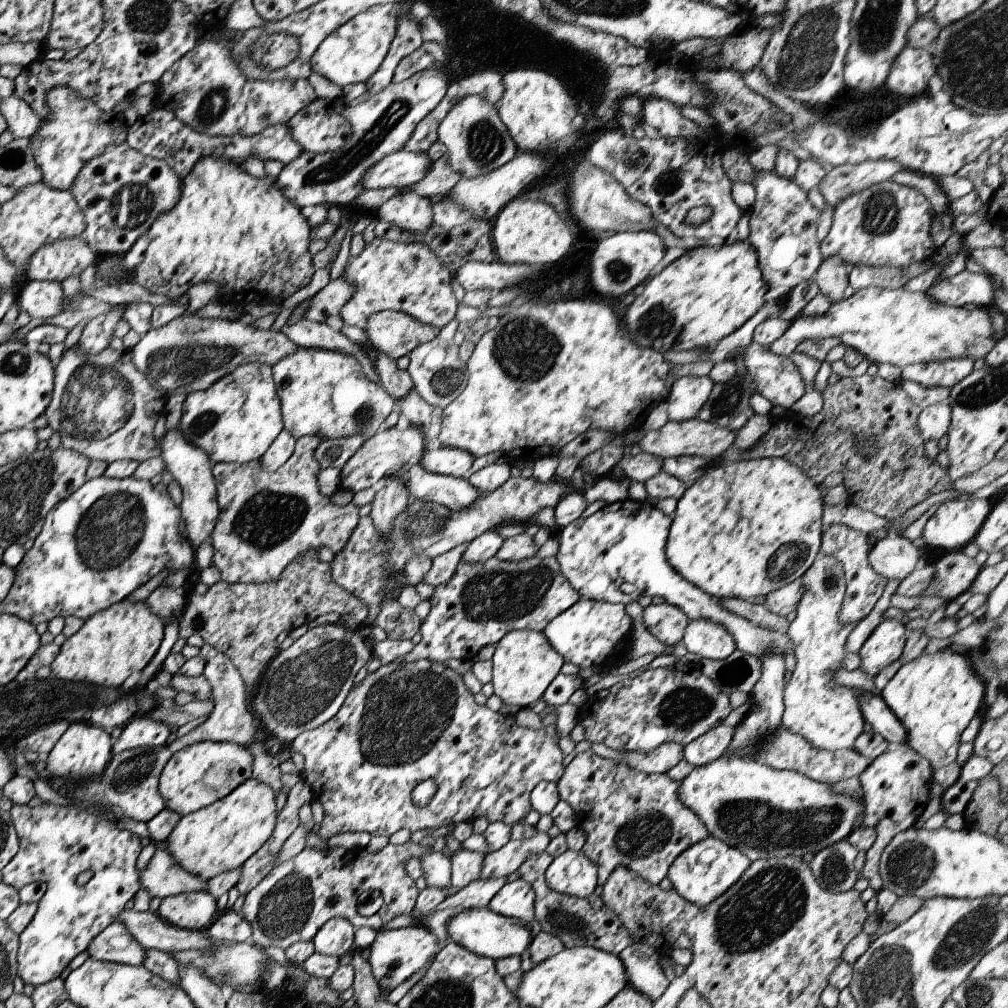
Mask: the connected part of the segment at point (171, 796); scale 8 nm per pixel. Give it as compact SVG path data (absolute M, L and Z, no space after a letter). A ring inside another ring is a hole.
M201 741L182 748L170 758L170 761L166 764L166 767L162 770L161 776L159 777L159 792L165 801L166 807L184 817L225 798L240 784L249 780L253 774L252 764L253 759L244 745L238 745L237 743L229 741ZM218 764L220 764L220 774L224 774L224 778L222 778L222 780L218 778L218 780L208 780L208 782L204 782L206 776L214 774L212 770L214 770Z

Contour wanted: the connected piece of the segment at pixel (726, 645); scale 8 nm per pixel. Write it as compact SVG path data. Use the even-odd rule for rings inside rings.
M704 618L690 620L681 640L684 641L688 652L698 654L702 659L723 660L736 650L734 638L728 633L724 624Z

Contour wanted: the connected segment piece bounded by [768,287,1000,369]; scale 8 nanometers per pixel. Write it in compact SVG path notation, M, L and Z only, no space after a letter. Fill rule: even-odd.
M867 287L848 292L847 298L832 303L825 314L791 319L791 326L769 348L776 355L791 357L806 340L838 339L860 352L871 363L890 363L904 369L915 363L955 357L986 357L998 339L992 332L988 310L952 307L934 301L930 295L905 287Z

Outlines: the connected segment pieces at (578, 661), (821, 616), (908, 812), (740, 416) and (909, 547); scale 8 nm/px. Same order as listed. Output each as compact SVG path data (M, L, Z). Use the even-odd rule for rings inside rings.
M580 598L571 608L556 616L544 628L543 634L564 661L590 669L604 665L607 659L613 657L614 650L622 644L622 640L628 639L632 628L632 618L626 613L624 605Z
M819 555L802 580L805 592L796 610L796 618L789 624L786 633L793 645L796 668L785 687L785 710L781 724L789 732L801 735L815 748L840 752L853 748L866 723L859 694L835 681L836 672L843 667L848 653L847 641L857 623L842 623L839 620L846 584L841 562L835 557Z
M902 743L890 746L872 760L870 767L859 777L865 805L862 827L874 827L877 834L876 842L866 852L866 863L860 877L868 879L869 887L874 889L876 894L883 889L878 867L882 852L896 834L917 824L931 794L933 772L926 758L920 756L908 744Z
M748 373L714 384L697 419L729 427L735 433L755 414L749 404L754 385Z
M889 534L882 540L870 538L869 542L870 563L888 581L902 582L923 563L923 552L898 534Z

